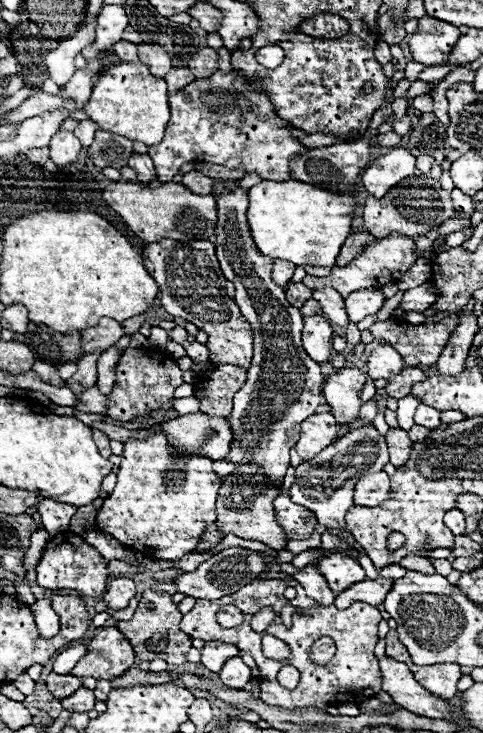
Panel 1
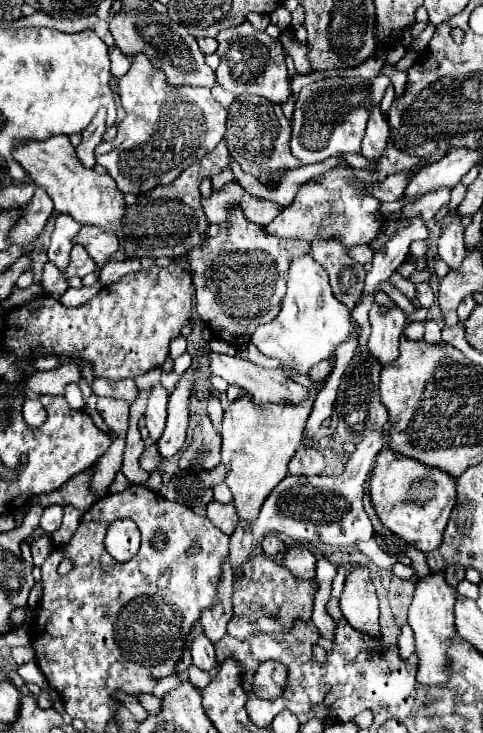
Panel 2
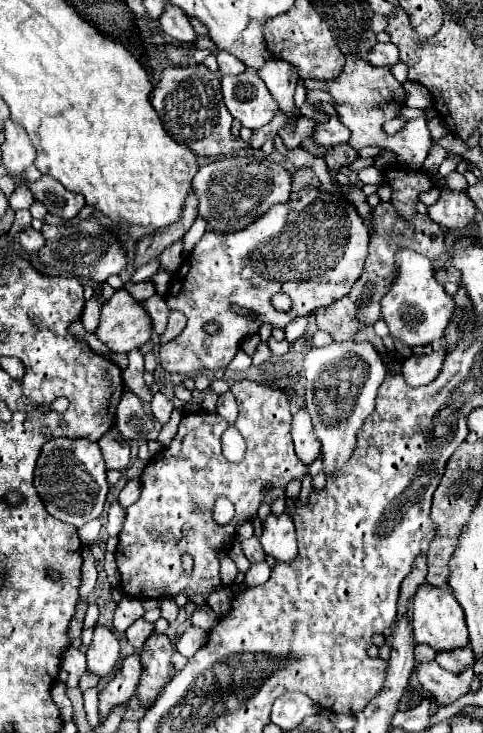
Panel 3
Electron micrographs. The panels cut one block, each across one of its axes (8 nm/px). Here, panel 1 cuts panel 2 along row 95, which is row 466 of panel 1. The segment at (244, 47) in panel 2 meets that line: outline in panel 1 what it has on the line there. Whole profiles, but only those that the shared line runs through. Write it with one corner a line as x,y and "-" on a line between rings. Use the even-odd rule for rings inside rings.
236,188
232,194
224,194
218,198
218,224
216,224
216,256
220,262
220,268
226,276
226,280
234,282
236,286
236,304
240,306
244,318
252,324
254,330
254,358
252,366
248,370
246,384
236,392
234,396
234,410
228,416
228,422
232,426
232,446
230,454
226,456
226,462
232,462
236,468
242,464
256,464
258,470
262,470
268,476
268,484
282,484
282,478
290,466
290,448
296,446
300,424
312,416
320,404
320,392
322,392
322,374
320,366
304,352
302,348
302,316
300,310
290,306
284,290
272,282
272,260
268,256
262,256
252,242
248,220
248,192
242,188

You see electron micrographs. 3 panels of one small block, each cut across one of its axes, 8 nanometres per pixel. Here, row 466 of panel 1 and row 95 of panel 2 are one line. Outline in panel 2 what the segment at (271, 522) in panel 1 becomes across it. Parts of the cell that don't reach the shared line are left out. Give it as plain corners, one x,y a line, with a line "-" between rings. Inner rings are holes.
240,94
240,98
230,104
226,120
226,144
230,156
238,160
242,170
256,177
265,186
270,180
277,188
286,170
300,166
300,162
290,152
290,120
284,118
280,104
268,102
266,98
254,94

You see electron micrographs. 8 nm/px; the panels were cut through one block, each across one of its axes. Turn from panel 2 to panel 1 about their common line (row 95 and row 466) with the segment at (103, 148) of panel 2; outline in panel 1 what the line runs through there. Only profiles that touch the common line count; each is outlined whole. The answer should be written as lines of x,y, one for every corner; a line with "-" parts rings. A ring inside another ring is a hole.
162,432
148,436
146,440
126,440
122,464
118,468
118,482
112,494
104,500
96,514
96,526
100,532
114,536
120,544
144,554
150,560
178,560
194,552
206,526
216,522
214,504
222,480
212,470
212,460
204,456
172,456
168,452
168,440

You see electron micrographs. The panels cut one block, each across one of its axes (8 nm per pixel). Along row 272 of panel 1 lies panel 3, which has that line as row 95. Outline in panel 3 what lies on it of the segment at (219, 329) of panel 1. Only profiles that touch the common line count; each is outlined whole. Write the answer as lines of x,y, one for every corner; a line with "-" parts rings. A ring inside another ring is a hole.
204,64
166,66
160,82
150,94
150,102
158,112
164,130
178,142
188,146
196,156
228,156
230,152
248,150
248,142
236,140
230,134
232,114
224,106
220,92
220,76
210,72

